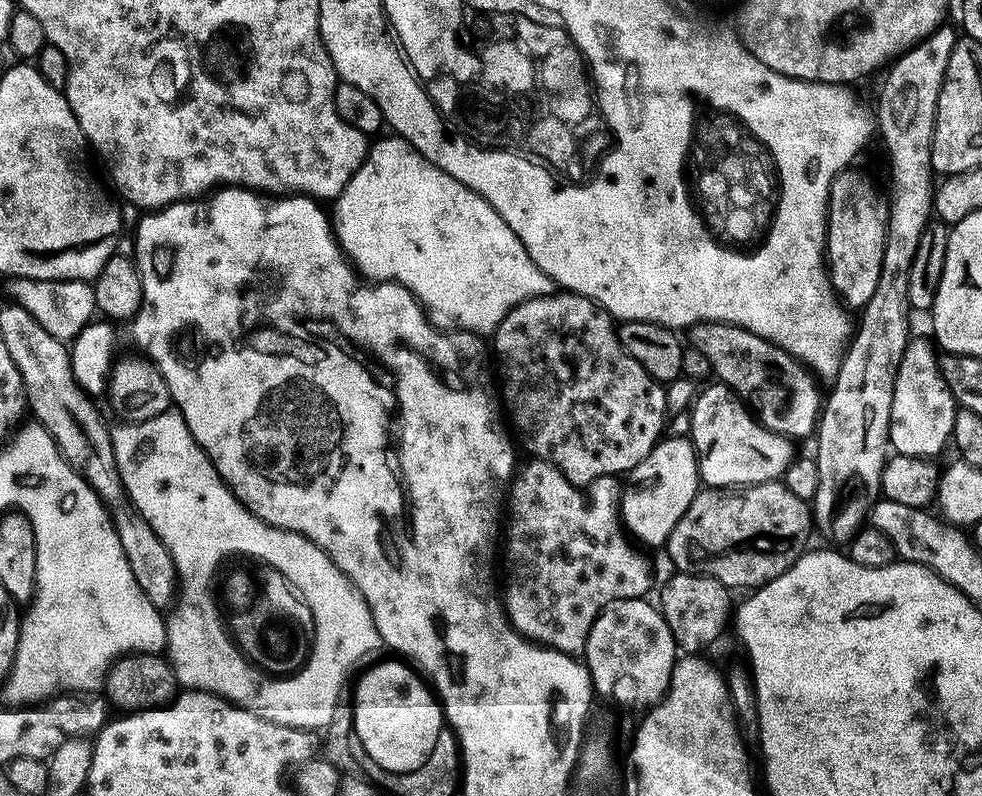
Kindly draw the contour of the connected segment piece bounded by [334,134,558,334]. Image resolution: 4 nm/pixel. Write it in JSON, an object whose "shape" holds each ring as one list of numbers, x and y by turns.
{"shape":[[395,134,387,135,381,135,371,141,362,166,358,166,358,170,352,175,350,182,334,200,334,205,336,204,336,216,334,212,336,238,340,241,340,247,344,255,365,277,374,282,401,284,420,301,421,308,424,309,428,319,432,321,435,327,441,330,475,332,477,334,495,333,496,327,518,305,525,303,527,300,538,299,540,296,551,296,557,291,558,285,542,270,538,270,538,266,530,258,530,254,526,254,526,246,522,246,518,234,514,234,514,230,510,230,510,226,506,226,506,222,502,222,500,215,478,193,462,186,462,182,450,178,450,174,438,170,438,166,434,166,425,156,418,154,418,150,414,150,414,146,410,146,410,142,406,142,402,137]]}

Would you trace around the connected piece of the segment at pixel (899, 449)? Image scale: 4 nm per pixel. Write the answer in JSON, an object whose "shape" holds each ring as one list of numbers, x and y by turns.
{"shape":[[909,339,894,382,888,438,891,451,902,456,936,458,944,447,949,447,956,421,958,405,940,372,937,349,928,340]]}

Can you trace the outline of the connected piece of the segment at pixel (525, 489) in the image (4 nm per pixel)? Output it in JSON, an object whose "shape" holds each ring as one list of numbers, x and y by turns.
{"shape":[[539,458,529,459,529,464,522,468,522,476,524,472,524,485,516,492,516,497,512,500,512,521,507,521,506,524,506,540,508,536,508,572,512,577,508,580,508,589,503,589,502,599,504,601,505,609,508,613,509,620,515,625,516,629,528,637,529,640,546,648,555,648,558,652,566,652,569,654,583,653,587,646,587,636,590,634,591,627,599,618,600,612,610,602,615,599,638,599,640,597,647,597,649,594,648,587,652,584,652,576,648,573,647,564,639,560,630,549,624,545,624,540,620,531,620,524,618,521,618,484,612,478,605,478,593,485,590,490,585,490,583,487,574,485,564,477,560,471,549,464,546,460]]}

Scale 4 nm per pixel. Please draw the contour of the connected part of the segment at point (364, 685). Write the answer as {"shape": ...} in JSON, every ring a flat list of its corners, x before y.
{"shape":[[371,668,356,684,356,709,352,716,356,719,354,730,370,758,391,772,413,772,418,770,430,758,430,750,438,742,438,734,446,724,446,717,437,697,430,691,429,685,415,671,404,672,404,668]]}

